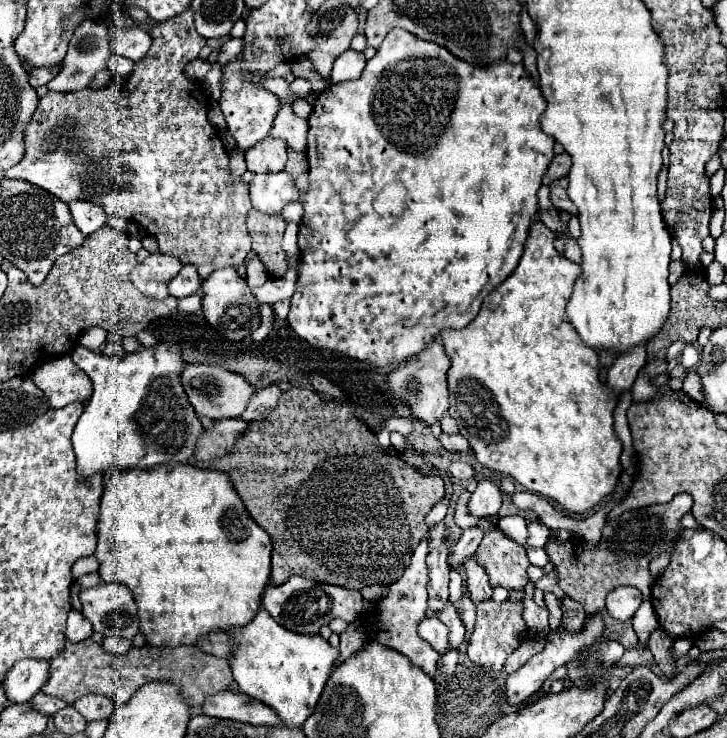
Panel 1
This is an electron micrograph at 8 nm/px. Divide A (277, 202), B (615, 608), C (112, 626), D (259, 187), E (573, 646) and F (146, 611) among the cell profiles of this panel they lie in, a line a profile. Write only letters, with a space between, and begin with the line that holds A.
A D
B
C
E
F

